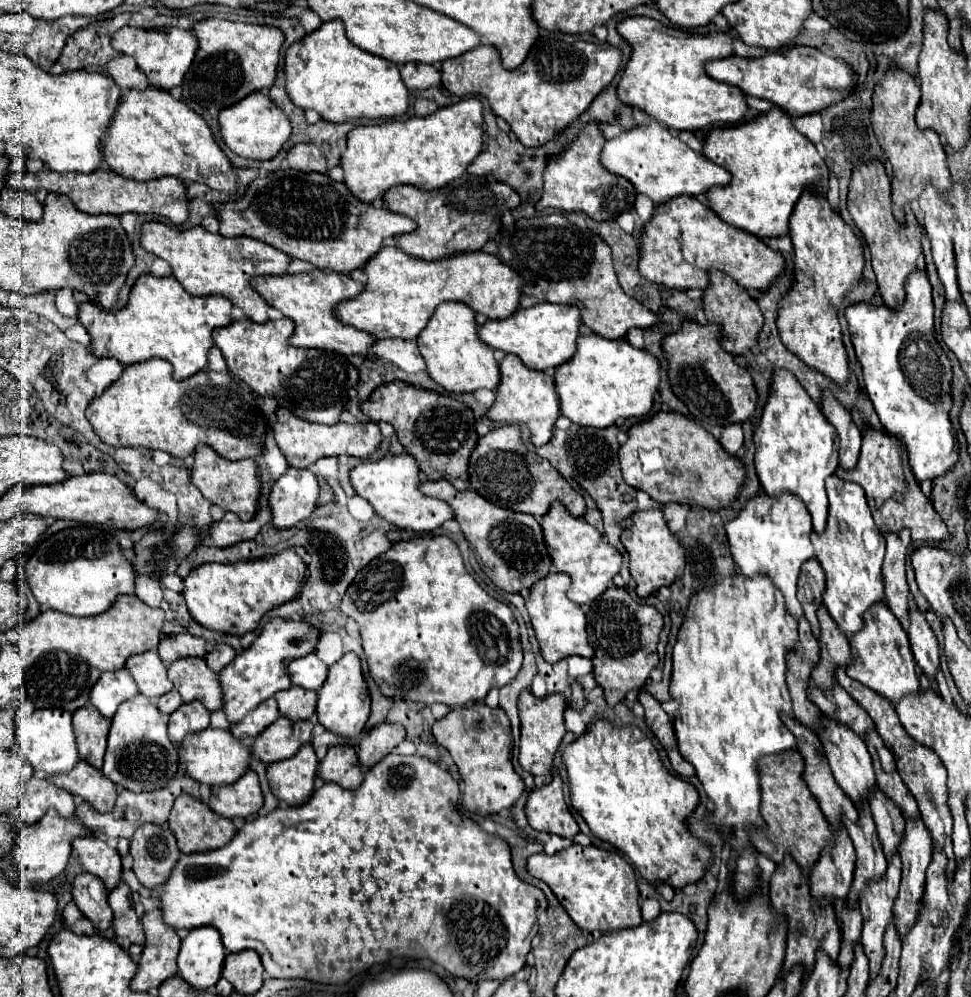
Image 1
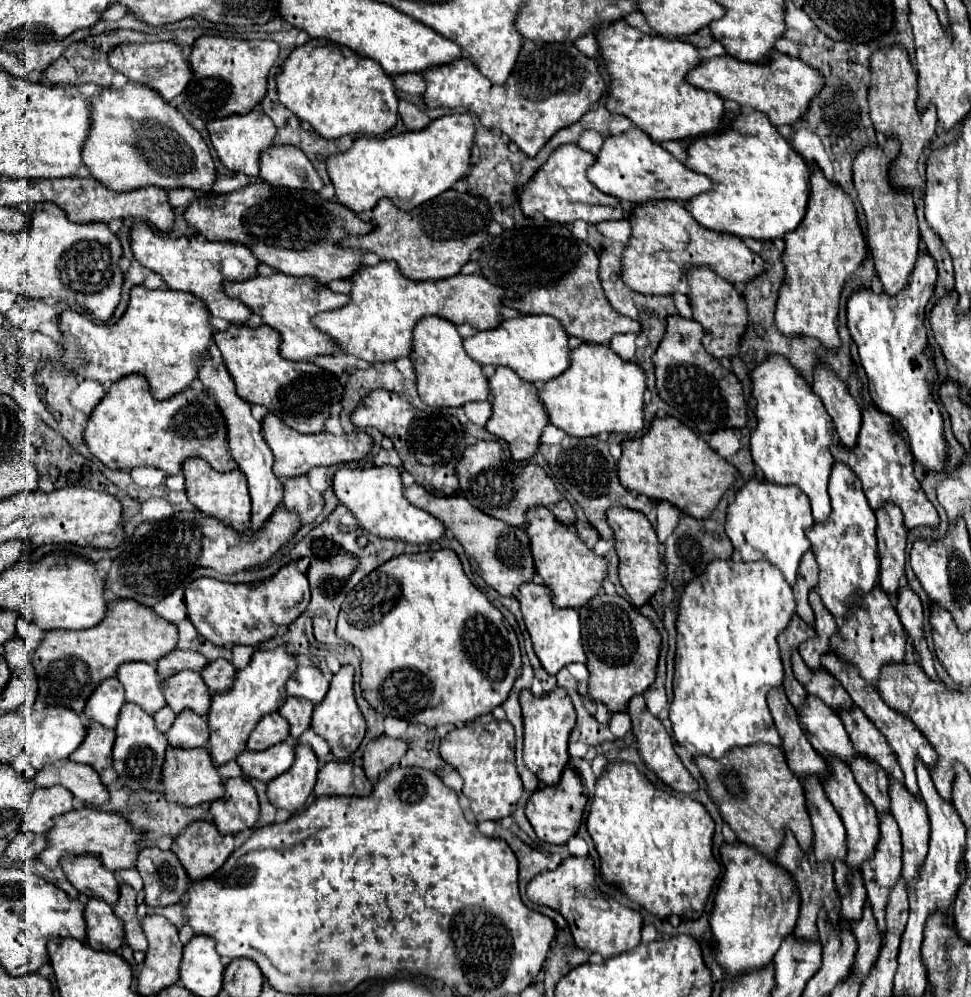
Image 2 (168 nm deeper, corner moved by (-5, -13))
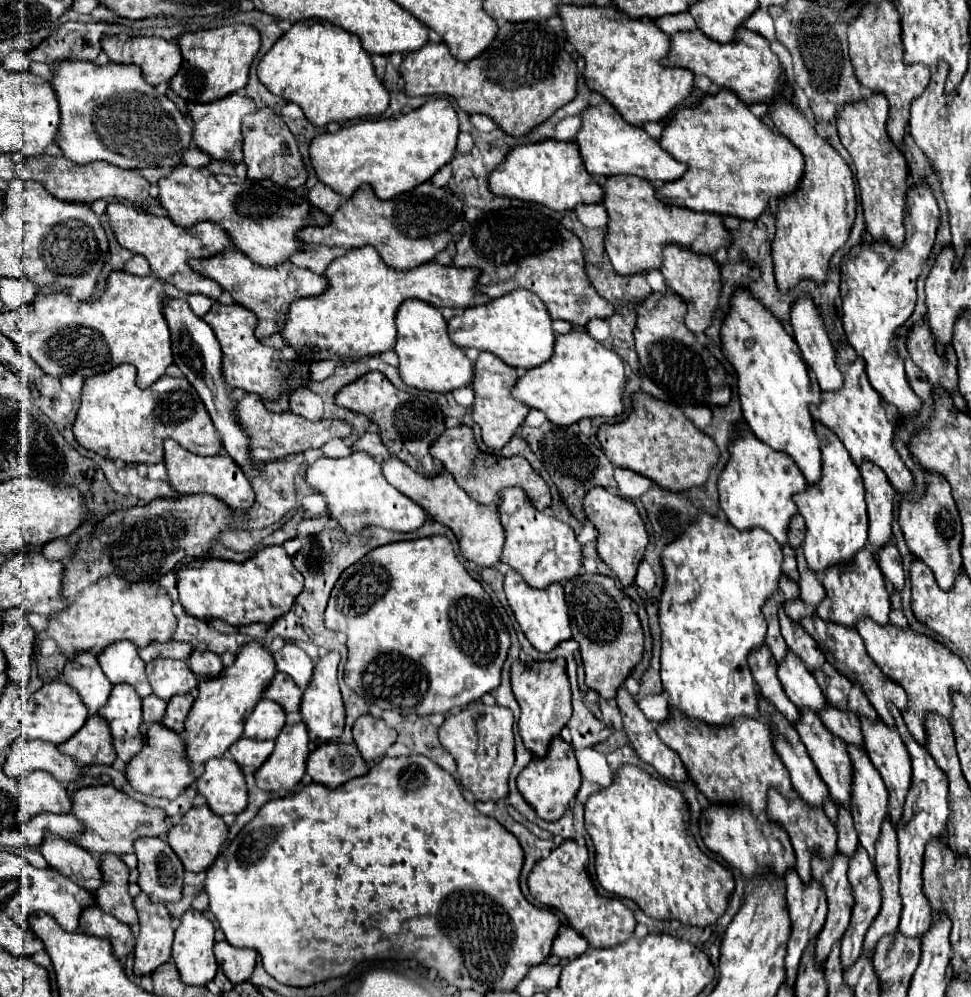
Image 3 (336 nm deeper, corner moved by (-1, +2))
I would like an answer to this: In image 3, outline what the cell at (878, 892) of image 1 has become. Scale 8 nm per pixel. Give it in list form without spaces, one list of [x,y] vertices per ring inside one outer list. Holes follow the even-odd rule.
[[[848,745],[848,749],[850,749],[850,757],[854,761],[854,773],[856,773],[856,777],[852,779],[852,805],[856,809],[856,813],[852,813],[854,827],[858,831],[860,845],[868,851],[870,857],[874,857],[874,847],[876,847],[876,841],[880,839],[882,823],[888,817],[888,791],[886,791],[886,785],[884,785],[880,773],[870,763],[868,755],[860,753],[860,749],[852,749],[852,745]]]

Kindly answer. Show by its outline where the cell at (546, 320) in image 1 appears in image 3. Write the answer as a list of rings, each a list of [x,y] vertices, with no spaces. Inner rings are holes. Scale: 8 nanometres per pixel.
[[[522,289],[492,299],[488,305],[474,305],[472,309],[464,309],[462,315],[456,315],[448,321],[448,333],[452,343],[460,345],[462,349],[476,347],[478,351],[490,351],[516,369],[534,369],[546,363],[548,357],[552,357],[556,341],[552,331],[552,317],[546,305],[532,291]]]

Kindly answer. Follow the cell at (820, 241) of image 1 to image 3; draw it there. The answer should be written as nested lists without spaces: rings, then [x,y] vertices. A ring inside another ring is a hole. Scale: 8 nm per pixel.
[[[790,99],[772,105],[770,117],[780,133],[784,133],[804,155],[804,177],[796,193],[778,201],[776,235],[772,241],[772,259],[776,285],[788,293],[798,281],[810,279],[822,285],[828,275],[830,257],[848,241],[852,223],[856,219],[856,189],[850,167],[844,159],[822,139],[804,115],[790,103]]]

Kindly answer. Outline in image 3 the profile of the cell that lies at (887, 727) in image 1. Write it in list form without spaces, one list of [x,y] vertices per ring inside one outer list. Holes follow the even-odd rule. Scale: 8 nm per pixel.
[[[804,617],[804,621],[800,621],[800,625],[804,627],[804,631],[818,643],[818,647],[824,651],[826,661],[846,679],[850,679],[854,685],[860,685],[862,691],[866,693],[868,701],[872,703],[872,707],[876,709],[876,713],[880,715],[880,719],[888,725],[888,727],[896,727],[894,717],[890,715],[888,705],[894,703],[900,711],[906,709],[908,705],[908,697],[904,693],[904,689],[900,689],[900,685],[896,685],[894,681],[888,681],[888,677],[884,677],[884,673],[880,673],[880,669],[876,669],[876,663],[868,657],[862,637],[858,635],[856,629],[842,629],[842,625],[836,623],[826,623],[820,621],[820,617]]]

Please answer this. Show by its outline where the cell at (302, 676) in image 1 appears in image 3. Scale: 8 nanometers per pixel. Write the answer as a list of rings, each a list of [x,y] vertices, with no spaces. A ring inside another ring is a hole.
[[[286,643],[280,651],[274,653],[276,669],[294,679],[294,683],[304,691],[314,673],[314,661],[294,643]]]

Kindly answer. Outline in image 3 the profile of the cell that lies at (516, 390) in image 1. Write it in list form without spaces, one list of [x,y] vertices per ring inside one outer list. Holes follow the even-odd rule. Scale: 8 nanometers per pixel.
[[[480,353],[474,365],[474,391],[476,391],[476,401],[472,407],[472,417],[474,421],[482,427],[482,439],[488,447],[492,449],[502,449],[512,435],[524,425],[526,415],[530,413],[530,407],[518,399],[512,397],[512,389],[518,381],[516,367],[504,365],[504,361],[492,353]]]

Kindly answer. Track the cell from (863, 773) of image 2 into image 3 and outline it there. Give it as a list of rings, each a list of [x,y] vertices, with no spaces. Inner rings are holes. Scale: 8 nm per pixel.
[[[828,707],[828,713],[824,713],[824,717],[820,717],[820,719],[828,727],[828,731],[832,735],[840,737],[844,743],[856,745],[856,747],[864,747],[860,719],[852,717],[852,713],[840,713],[840,711]]]

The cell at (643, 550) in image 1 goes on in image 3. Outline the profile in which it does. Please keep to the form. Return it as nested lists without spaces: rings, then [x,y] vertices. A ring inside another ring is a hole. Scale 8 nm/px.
[[[596,487],[588,491],[588,497],[584,499],[584,511],[588,519],[596,525],[598,533],[598,555],[600,559],[616,573],[618,581],[628,587],[634,583],[638,565],[644,557],[644,549],[648,545],[648,531],[646,525],[636,509],[636,505],[628,499],[622,499],[614,493],[610,493],[604,487]]]

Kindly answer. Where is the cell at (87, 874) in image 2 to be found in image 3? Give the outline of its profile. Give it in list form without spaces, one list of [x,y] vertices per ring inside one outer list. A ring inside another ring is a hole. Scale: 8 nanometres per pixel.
[[[52,835],[52,837],[44,837],[40,851],[44,859],[50,863],[50,867],[58,869],[60,873],[70,877],[78,885],[90,889],[92,893],[104,885],[98,859],[88,851],[80,849],[76,843]]]

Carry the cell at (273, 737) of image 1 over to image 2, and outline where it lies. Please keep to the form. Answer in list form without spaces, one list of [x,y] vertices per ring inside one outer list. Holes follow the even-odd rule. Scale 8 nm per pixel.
[[[288,742],[276,744],[262,752],[242,752],[236,762],[240,764],[246,778],[256,778],[260,782],[270,782],[284,774],[294,762],[294,746]]]

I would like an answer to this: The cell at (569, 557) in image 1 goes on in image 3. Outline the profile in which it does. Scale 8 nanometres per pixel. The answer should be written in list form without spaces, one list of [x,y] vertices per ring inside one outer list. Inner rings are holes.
[[[520,487],[502,491],[502,503],[498,511],[506,529],[502,561],[508,563],[518,573],[522,573],[528,585],[536,589],[544,589],[552,583],[566,583],[572,577],[580,575],[582,545],[578,543],[576,533],[568,523],[552,517],[550,513],[538,511]]]

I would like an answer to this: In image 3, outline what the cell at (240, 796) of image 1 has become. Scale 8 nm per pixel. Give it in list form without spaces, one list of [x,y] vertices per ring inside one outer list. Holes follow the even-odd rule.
[[[230,757],[206,761],[206,769],[202,777],[198,777],[196,787],[216,815],[238,815],[248,805],[248,789],[242,769]]]

